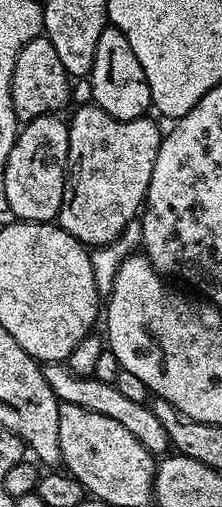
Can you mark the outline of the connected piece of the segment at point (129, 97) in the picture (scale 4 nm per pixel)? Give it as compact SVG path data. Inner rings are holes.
M114 26L105 27L102 37L98 37L98 53L94 53L90 82L92 82L91 102L106 113L110 113L110 117L130 121L149 114L152 98L146 73L142 73L142 64L138 61L138 57L134 57L130 41L126 41L123 33Z

